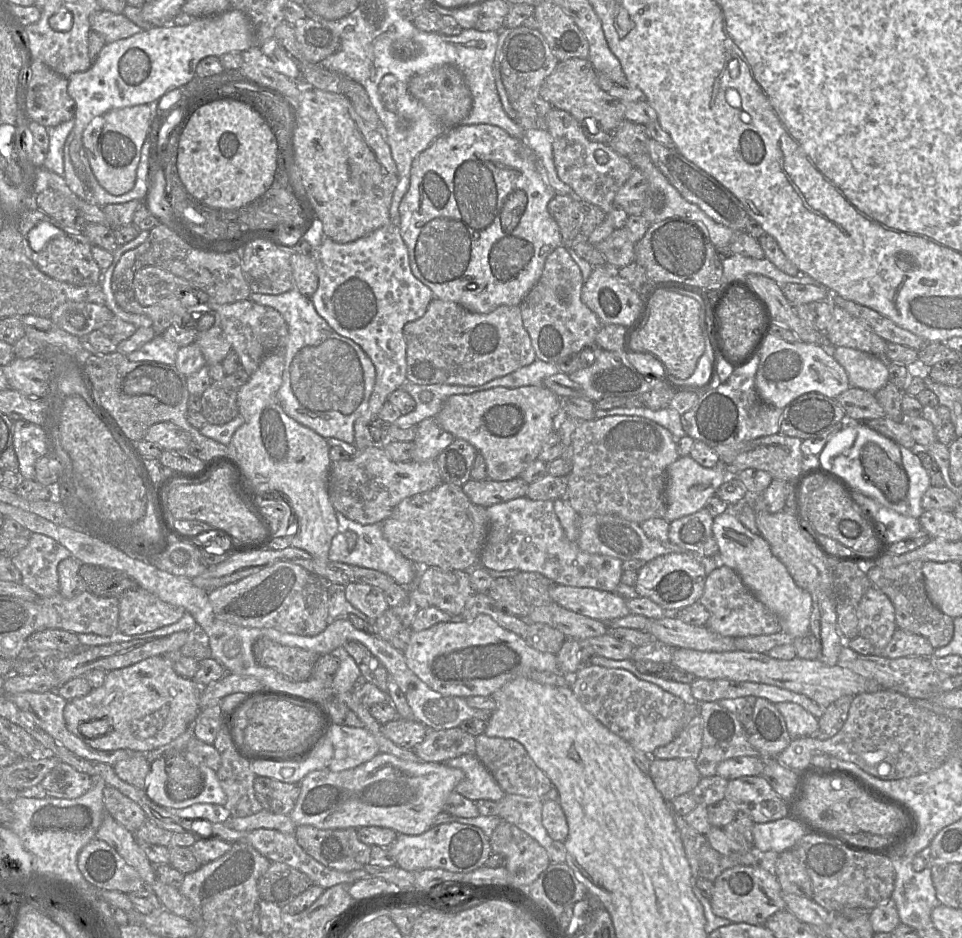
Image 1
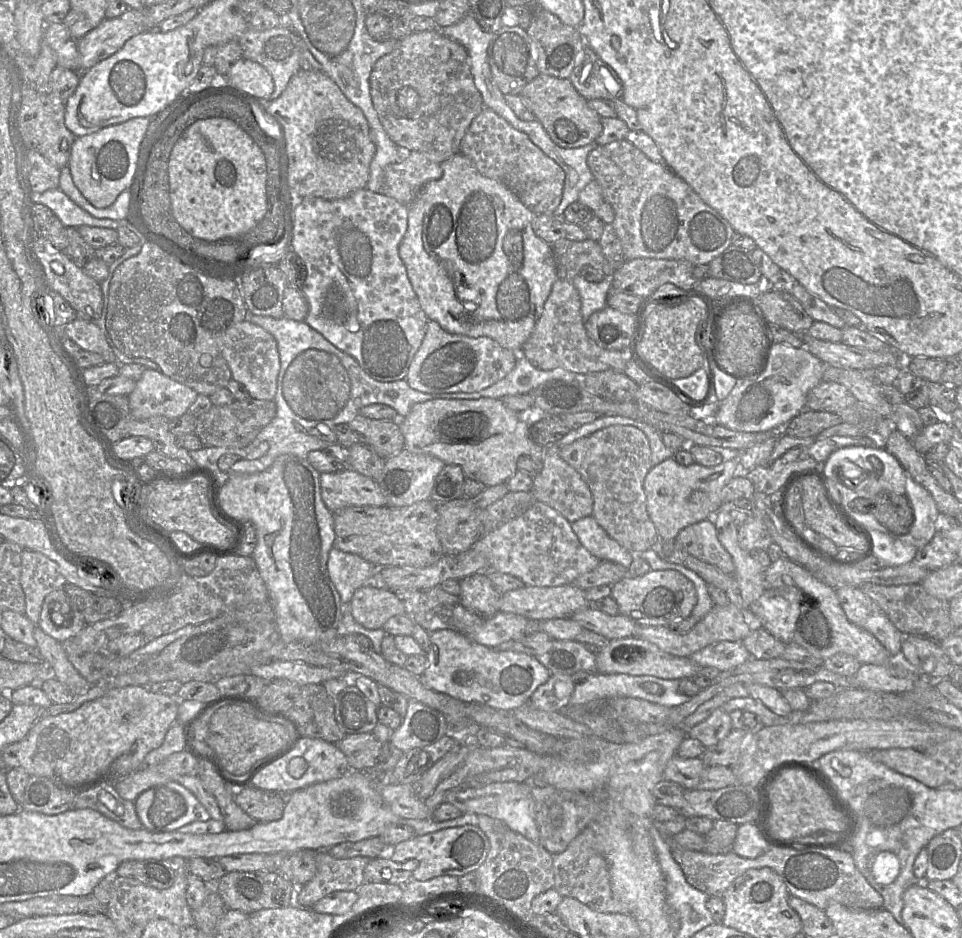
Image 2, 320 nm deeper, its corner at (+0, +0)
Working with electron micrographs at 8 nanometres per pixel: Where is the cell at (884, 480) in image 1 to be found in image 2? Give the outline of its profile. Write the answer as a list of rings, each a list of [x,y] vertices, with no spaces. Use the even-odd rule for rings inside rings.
[[[882,490],[870,508],[875,519],[896,536],[907,534],[914,524],[914,512],[906,495]]]

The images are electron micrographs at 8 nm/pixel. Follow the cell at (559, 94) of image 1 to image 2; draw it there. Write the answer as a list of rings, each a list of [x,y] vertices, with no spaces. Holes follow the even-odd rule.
[[[539,74],[519,96],[551,140],[562,148],[578,148],[593,143],[602,132],[601,116],[588,106],[588,101],[577,92],[569,78]]]

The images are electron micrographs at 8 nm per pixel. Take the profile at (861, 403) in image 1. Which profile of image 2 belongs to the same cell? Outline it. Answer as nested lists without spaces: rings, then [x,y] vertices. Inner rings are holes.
[[[822,381],[808,393],[806,409],[840,414],[856,402],[858,400],[844,385]]]

